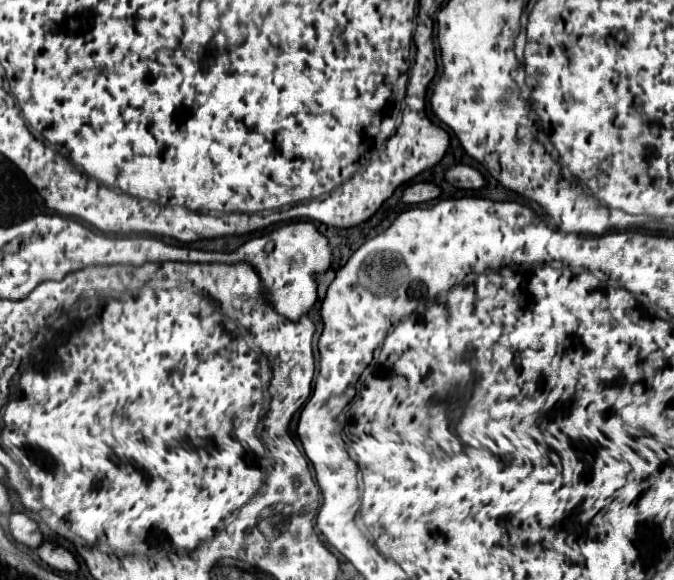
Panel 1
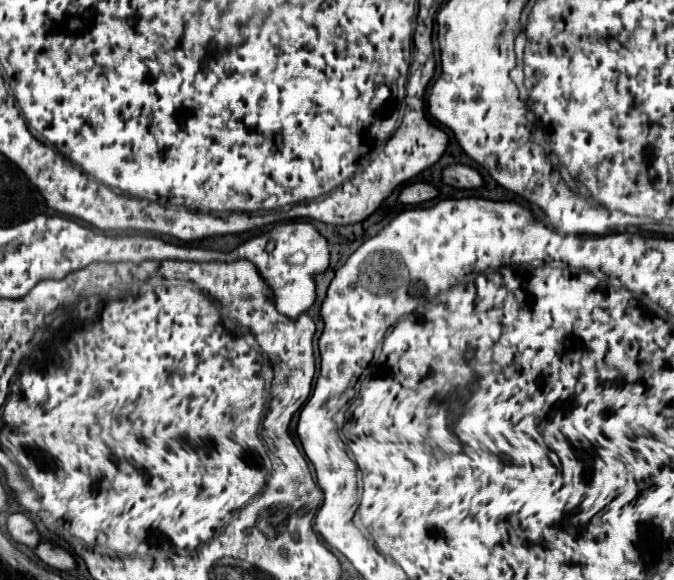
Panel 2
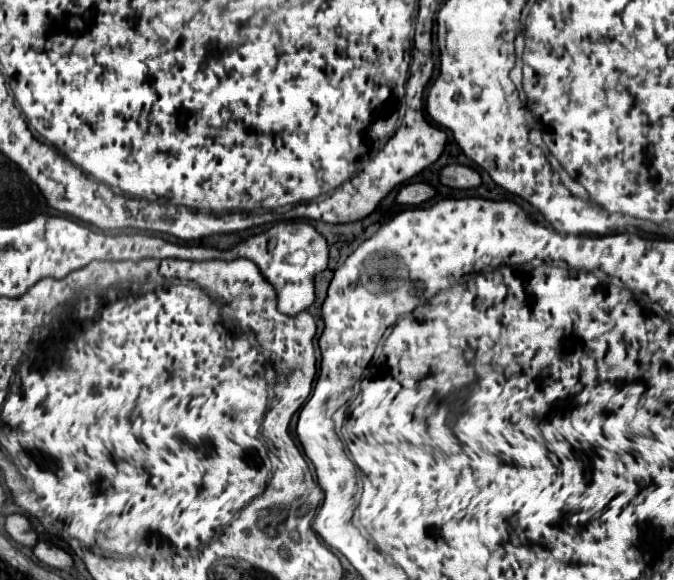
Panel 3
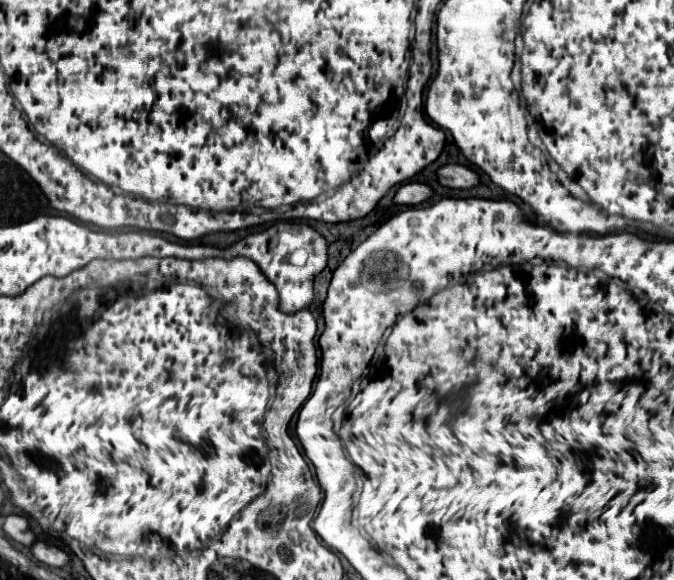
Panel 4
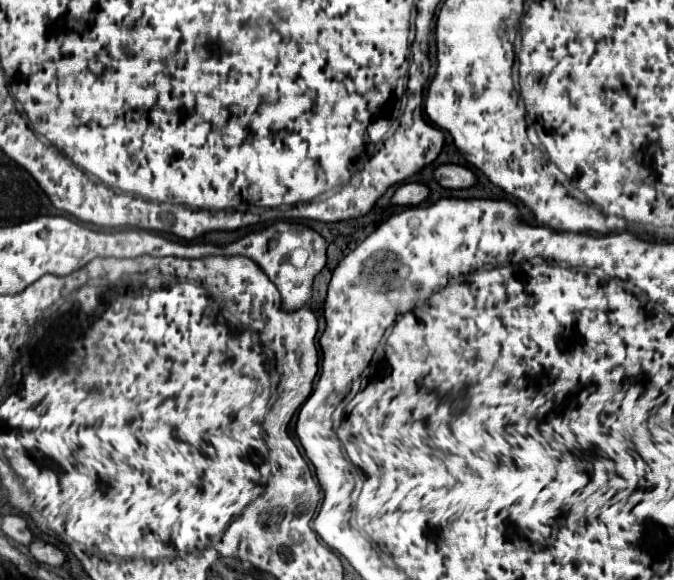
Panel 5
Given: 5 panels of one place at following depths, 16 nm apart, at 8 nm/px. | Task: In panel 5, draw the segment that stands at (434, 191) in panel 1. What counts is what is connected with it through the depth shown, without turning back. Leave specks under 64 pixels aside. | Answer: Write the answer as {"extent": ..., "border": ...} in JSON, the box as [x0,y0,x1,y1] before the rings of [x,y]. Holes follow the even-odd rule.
{"extent":[392,182,430,206],"border":[[[408,182],[408,184],[402,184],[396,190],[396,194],[392,196],[392,202],[400,204],[400,206],[418,206],[428,196],[430,196],[430,188],[428,186],[418,184],[418,182]]]}

